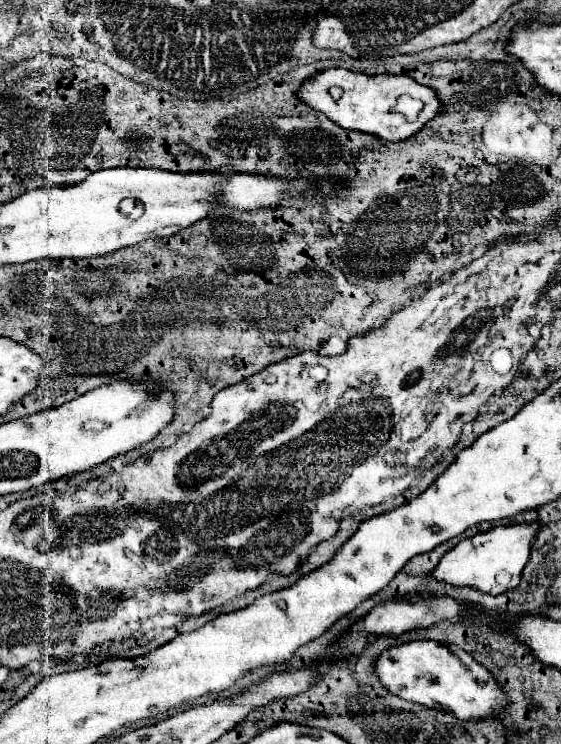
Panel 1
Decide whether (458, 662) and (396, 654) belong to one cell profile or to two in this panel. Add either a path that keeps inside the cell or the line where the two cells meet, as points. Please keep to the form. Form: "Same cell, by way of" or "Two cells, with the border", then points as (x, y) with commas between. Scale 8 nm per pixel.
Same cell, by way of (427, 667)

